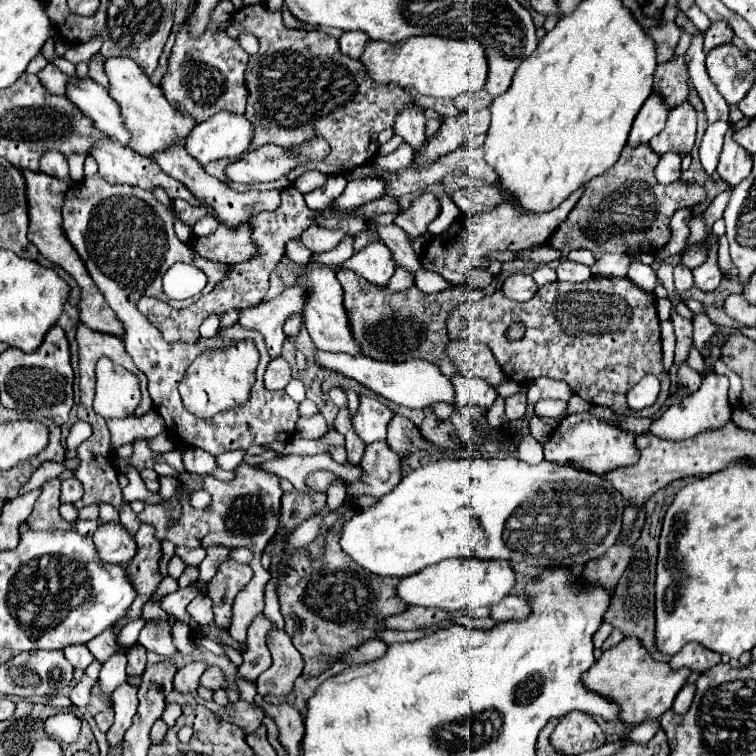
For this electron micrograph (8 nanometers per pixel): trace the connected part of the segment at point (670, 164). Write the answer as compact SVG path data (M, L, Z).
M679 154L659 156L659 164L655 166L657 182L671 184L671 182L677 182L679 176L681 176L681 156Z

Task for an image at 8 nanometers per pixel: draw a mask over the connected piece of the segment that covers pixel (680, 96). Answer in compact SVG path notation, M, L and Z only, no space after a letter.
M683 56L657 66L653 74L653 92L659 94L669 108L687 100L687 66L683 64Z

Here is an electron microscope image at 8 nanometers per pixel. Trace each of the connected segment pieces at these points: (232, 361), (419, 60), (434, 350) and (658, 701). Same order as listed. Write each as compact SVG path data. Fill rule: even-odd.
M237 342L227 350L207 350L203 352L187 370L181 382L181 396L185 408L203 418L215 416L217 412L231 410L247 402L251 384L255 380L255 368L259 362L259 352L251 342Z
M413 36L397 44L369 40L361 62L377 84L395 82L401 88L417 90L433 98L455 98L465 92L479 92L487 82L487 54L475 38L453 40L439 36Z
M349 270L337 272L337 280L343 286L343 306L347 310L351 332L361 348L361 354L373 360L393 362L419 358L437 364L441 374L447 378L455 374L455 366L445 354L445 346L449 342L445 320L453 308L471 298L471 288L447 288L437 294L425 294L417 286L411 286L403 292L391 292L387 288L369 284Z
M623 640L611 650L605 650L603 656L583 674L583 686L589 692L595 692L615 704L621 706L619 720L623 724L641 724L651 718L659 718L663 712L667 712L677 696L677 692L683 688L689 672L687 670L673 670L665 662L653 660L645 648L639 648L637 640Z

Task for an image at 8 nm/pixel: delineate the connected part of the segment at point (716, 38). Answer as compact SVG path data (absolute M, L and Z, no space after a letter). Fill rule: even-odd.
M711 22L711 26L705 32L705 46L703 46L703 50L709 52L715 46L721 46L721 44L731 42L731 38L733 38L733 32L731 32L731 26L729 24Z

